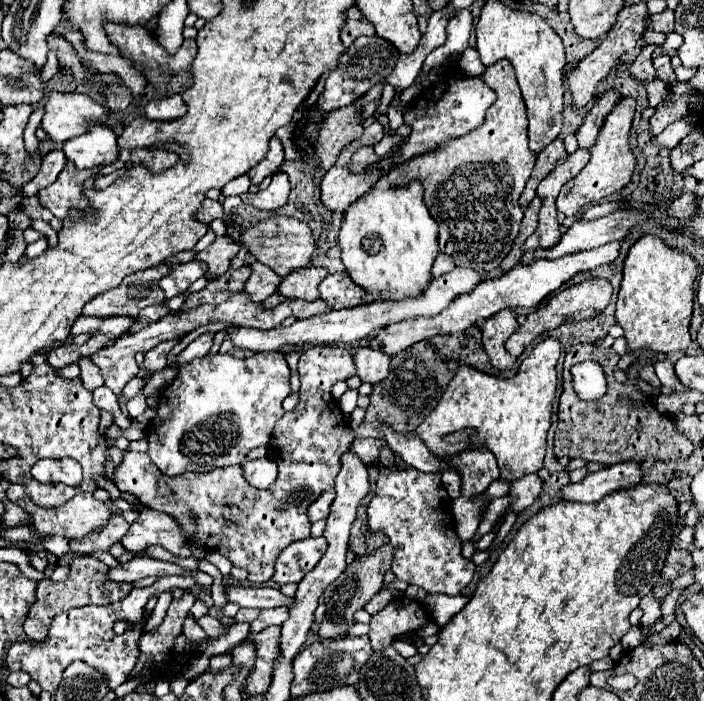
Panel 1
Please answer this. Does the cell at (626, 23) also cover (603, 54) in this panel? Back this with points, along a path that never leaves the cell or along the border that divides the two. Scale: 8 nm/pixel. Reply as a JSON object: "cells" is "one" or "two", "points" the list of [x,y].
{"cells":"one","points":[[617,43]]}

